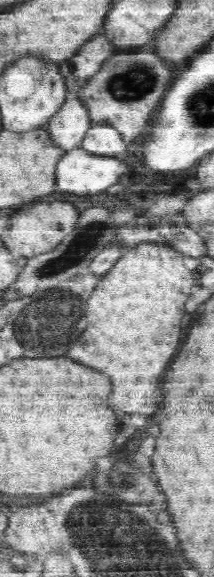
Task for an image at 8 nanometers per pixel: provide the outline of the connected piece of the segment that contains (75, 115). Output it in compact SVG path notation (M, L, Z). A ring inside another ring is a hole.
M69 96L60 105L59 110L49 118L44 130L47 131L51 143L67 151L82 144L90 125L91 122L83 103Z

